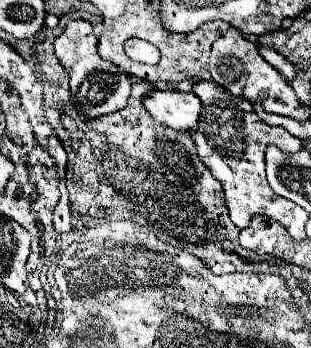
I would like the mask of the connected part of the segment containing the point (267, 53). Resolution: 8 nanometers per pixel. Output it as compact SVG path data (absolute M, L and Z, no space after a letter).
M259 46L259 54L261 54L273 68L277 68L289 82L295 78L291 64L287 64L287 60L285 60L279 52L275 52L275 50L269 48L269 46Z

